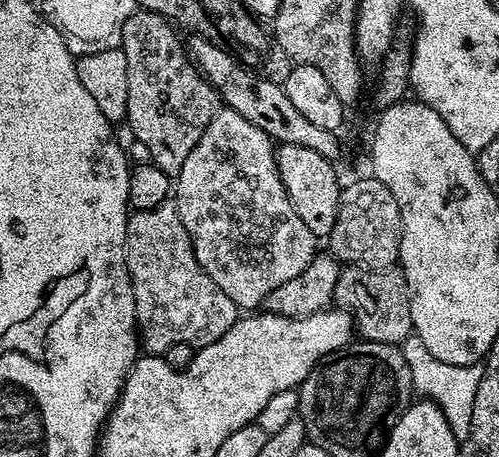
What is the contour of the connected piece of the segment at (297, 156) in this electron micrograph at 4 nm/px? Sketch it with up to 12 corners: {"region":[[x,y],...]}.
{"region":[[279,145],[280,180],[315,238],[329,239],[342,186],[335,163]]}

